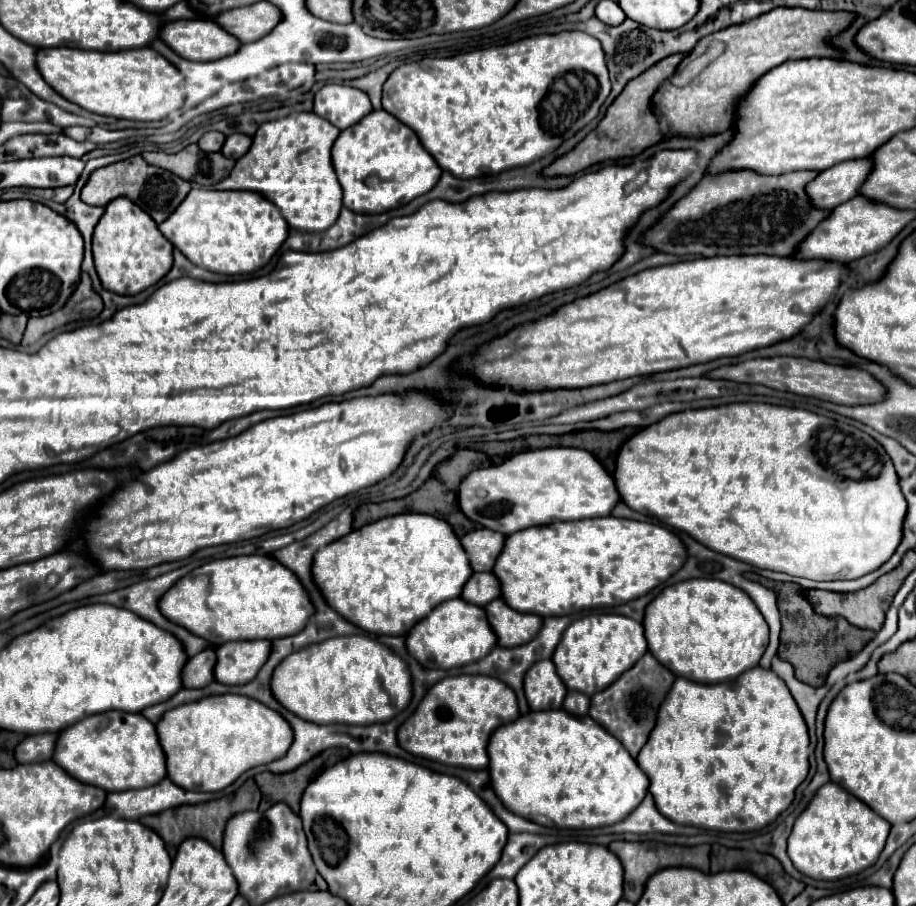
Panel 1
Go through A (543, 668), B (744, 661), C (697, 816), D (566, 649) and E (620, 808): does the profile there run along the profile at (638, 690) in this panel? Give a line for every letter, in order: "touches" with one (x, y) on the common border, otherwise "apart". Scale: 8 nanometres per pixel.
A: apart
B: touches (662, 663)
C: touches (656, 716)
D: touches (618, 676)
E: touches (612, 735)

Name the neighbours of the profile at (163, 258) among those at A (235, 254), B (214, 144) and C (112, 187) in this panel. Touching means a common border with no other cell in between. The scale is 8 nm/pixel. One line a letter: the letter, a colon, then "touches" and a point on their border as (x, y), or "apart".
A: touches (164, 236)
B: apart
C: touches (135, 204)

